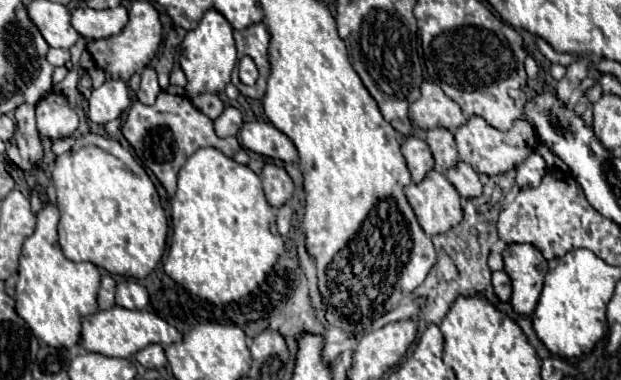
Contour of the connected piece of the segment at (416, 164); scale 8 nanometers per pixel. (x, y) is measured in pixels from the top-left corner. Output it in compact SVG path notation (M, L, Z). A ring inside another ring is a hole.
M408 136L402 144L402 154L406 158L408 170L412 174L412 182L420 182L426 172L434 166L434 158L430 154L430 148L426 146L424 140L416 136Z

